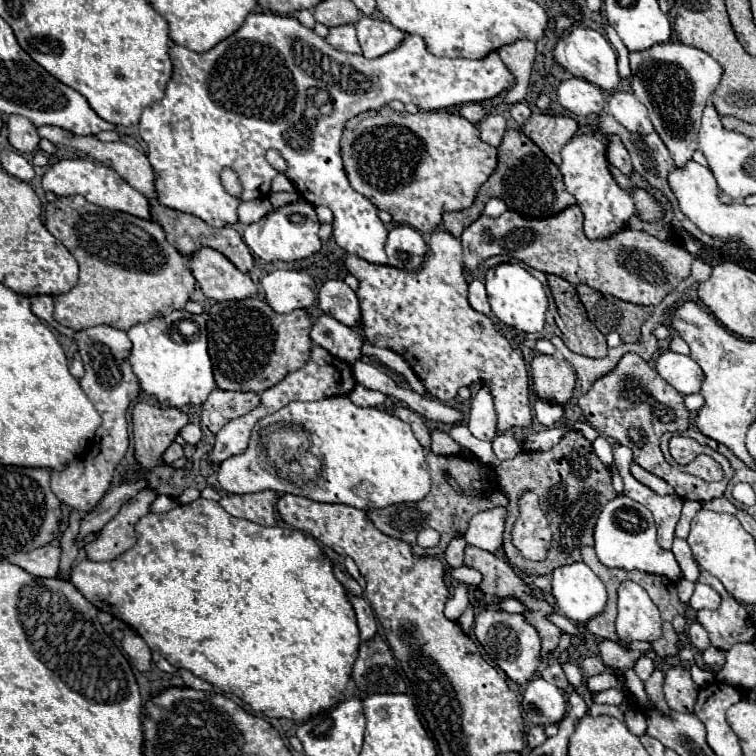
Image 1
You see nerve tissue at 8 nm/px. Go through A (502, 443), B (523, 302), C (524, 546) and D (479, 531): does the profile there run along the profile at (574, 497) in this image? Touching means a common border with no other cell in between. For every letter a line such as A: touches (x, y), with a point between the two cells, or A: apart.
A: touches (511, 457)
B: apart
C: touches (546, 519)
D: touches (504, 528)

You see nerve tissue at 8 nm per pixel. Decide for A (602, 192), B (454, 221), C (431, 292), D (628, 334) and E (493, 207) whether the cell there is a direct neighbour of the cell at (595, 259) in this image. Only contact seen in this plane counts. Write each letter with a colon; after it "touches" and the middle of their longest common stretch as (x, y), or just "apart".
A: touches (583, 226)
B: touches (540, 216)
C: touches (462, 254)
D: touches (612, 295)
E: touches (495, 216)

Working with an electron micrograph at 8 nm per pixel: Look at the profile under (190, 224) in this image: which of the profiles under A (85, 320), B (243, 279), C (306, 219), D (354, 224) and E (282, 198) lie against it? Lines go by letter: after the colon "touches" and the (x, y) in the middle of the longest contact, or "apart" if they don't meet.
A: touches (166, 238)
B: touches (222, 255)
C: touches (247, 246)
D: touches (196, 216)
E: apart

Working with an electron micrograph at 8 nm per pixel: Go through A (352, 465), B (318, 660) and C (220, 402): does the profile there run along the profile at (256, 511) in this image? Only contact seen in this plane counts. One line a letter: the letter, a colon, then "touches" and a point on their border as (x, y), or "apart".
A: touches (255, 492)
B: touches (243, 518)
C: apart

